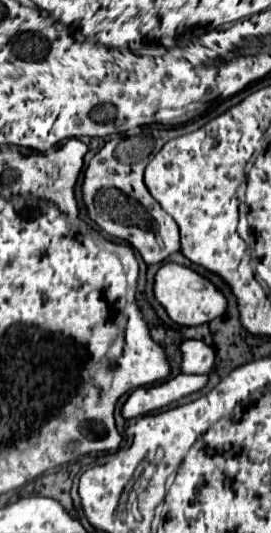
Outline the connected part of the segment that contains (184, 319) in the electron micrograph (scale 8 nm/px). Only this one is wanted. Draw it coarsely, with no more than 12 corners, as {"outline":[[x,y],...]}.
{"outline":[[163,263],[155,297],[177,325],[221,317],[225,295],[197,271]]}

